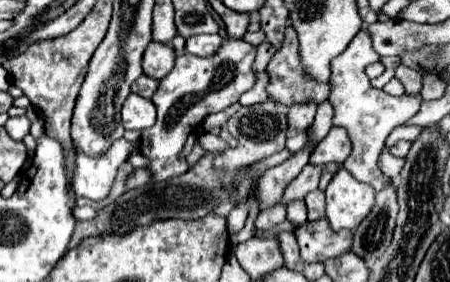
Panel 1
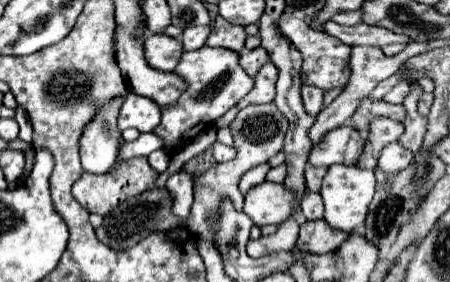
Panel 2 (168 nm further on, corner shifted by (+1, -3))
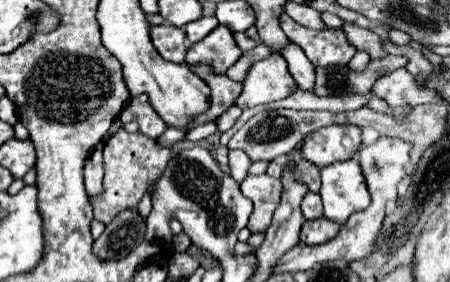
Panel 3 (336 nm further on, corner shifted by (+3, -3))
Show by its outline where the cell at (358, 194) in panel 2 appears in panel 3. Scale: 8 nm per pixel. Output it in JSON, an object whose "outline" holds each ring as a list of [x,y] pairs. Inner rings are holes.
{"outline":[[[347,160],[347,162],[335,162],[325,168],[321,168],[321,190],[319,190],[325,206],[325,218],[337,220],[339,224],[345,224],[347,218],[359,210],[365,210],[371,202],[371,196],[367,192],[367,182],[363,180],[363,170],[359,168],[359,162]]]}

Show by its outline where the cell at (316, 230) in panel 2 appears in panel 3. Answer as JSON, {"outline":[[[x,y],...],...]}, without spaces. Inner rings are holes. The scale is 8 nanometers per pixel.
{"outline":[[[317,218],[317,220],[307,220],[301,226],[301,244],[325,244],[327,240],[333,240],[339,234],[341,224],[327,220],[327,218]]]}

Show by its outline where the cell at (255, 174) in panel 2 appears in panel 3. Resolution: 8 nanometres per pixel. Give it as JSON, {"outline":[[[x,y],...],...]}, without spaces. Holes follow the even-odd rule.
{"outline":[[[229,150],[229,168],[231,168],[231,176],[237,184],[241,184],[247,178],[249,166],[251,166],[251,160],[247,158],[245,152]]]}

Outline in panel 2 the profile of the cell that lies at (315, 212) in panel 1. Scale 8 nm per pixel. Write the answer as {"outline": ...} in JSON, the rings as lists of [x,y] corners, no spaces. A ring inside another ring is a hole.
{"outline":[[[307,192],[305,200],[301,200],[301,212],[307,220],[321,220],[323,218],[323,198],[321,198],[321,194]]]}

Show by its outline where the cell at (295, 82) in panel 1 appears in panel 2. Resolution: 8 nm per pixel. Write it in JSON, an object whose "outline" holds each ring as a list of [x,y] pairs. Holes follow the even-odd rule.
{"outline":[[[285,12],[279,20],[281,32],[299,48],[303,54],[303,68],[301,68],[301,80],[303,84],[317,84],[317,88],[331,90],[331,88],[341,88],[347,84],[351,76],[351,66],[349,66],[349,46],[343,44],[341,40],[327,36],[323,32],[311,30],[303,20],[295,18],[291,12]]]}

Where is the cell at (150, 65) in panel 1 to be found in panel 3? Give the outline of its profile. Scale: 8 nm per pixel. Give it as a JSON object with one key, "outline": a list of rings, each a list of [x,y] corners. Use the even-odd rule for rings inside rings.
{"outline":[[[163,24],[163,26],[153,26],[151,28],[151,42],[155,50],[165,58],[175,64],[181,64],[185,60],[187,44],[185,44],[185,30]]]}

